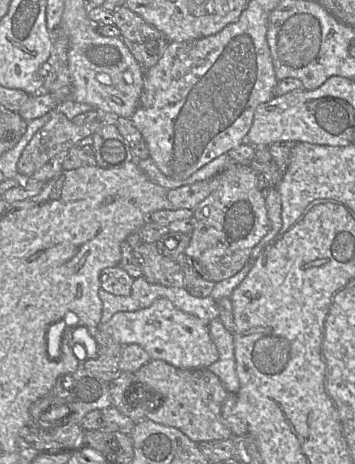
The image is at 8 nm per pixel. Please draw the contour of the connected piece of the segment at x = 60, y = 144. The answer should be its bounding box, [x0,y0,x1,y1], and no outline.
[17,109,104,177]

